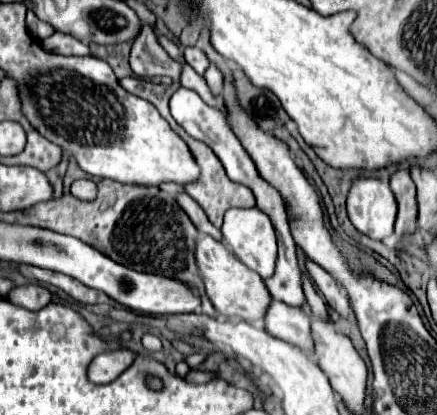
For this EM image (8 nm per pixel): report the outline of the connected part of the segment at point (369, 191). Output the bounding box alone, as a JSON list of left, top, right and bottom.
[348,177,396,241]

